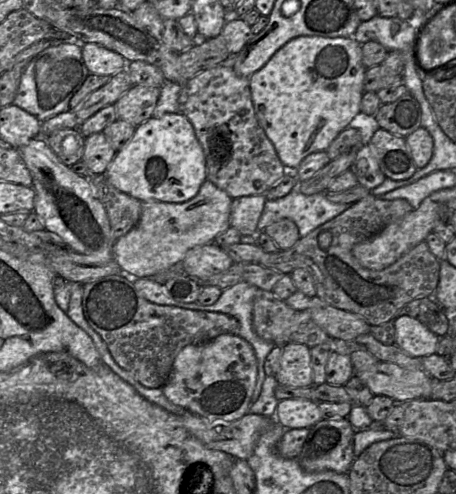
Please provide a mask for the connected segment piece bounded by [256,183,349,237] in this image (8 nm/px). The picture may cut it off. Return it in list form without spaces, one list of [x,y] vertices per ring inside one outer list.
[[[297,183],[286,196],[266,200],[256,233],[259,236],[271,223],[288,218],[295,222],[300,236],[304,237],[318,226],[341,214],[348,206],[330,202],[326,198],[326,192],[305,195],[298,190]]]

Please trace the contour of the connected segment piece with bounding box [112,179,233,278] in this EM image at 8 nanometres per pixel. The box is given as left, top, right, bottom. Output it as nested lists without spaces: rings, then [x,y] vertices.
[[[206,179],[198,193],[186,202],[141,201],[142,212],[137,225],[127,234],[114,241],[112,248],[114,260],[124,272],[135,278],[153,277],[173,265],[181,265],[190,249],[214,243],[216,236],[230,227],[232,200],[233,198],[227,192]]]

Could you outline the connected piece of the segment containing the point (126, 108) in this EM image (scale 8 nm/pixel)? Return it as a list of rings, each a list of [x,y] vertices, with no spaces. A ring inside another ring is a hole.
[[[132,85],[114,104],[117,119],[137,127],[152,117],[160,88]]]

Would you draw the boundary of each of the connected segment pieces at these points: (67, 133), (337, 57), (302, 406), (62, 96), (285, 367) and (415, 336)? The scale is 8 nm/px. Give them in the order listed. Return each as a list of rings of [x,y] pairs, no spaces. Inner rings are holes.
[[[60,129],[44,137],[60,161],[72,166],[82,160],[85,137],[79,129]]]
[[[298,36],[248,77],[257,120],[286,168],[297,169],[309,154],[327,151],[338,134],[349,127],[360,112],[365,71],[362,45],[354,37]]]
[[[303,398],[280,400],[276,413],[286,429],[310,428],[323,419],[318,402]]]
[[[71,40],[54,44],[33,57],[24,68],[13,104],[43,122],[69,110],[72,97],[89,74],[80,43]]]
[[[294,342],[283,345],[280,367],[274,377],[282,385],[300,388],[312,387],[314,380],[310,348]]]
[[[400,316],[395,319],[395,329],[395,344],[411,356],[425,358],[437,353],[440,337],[419,320]]]

